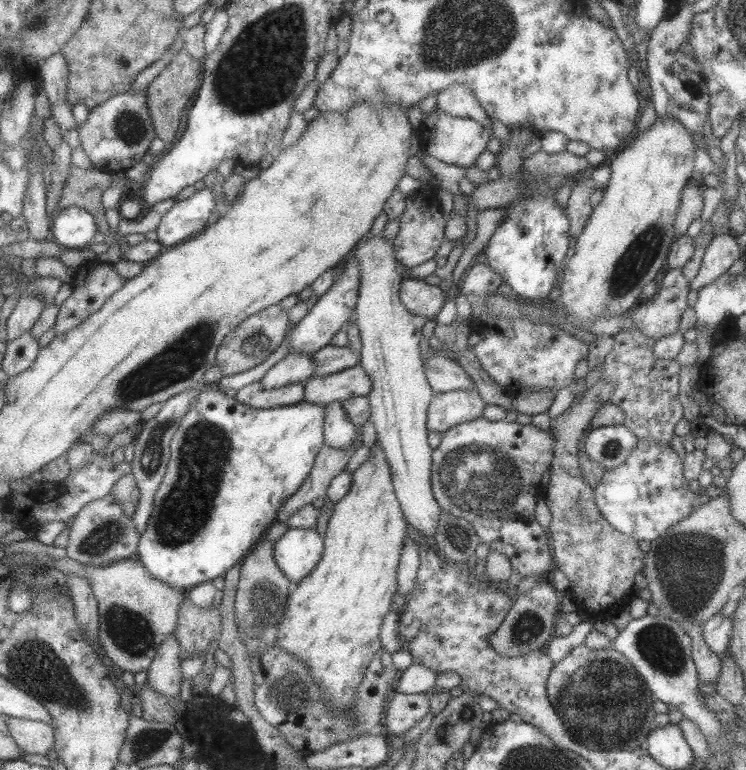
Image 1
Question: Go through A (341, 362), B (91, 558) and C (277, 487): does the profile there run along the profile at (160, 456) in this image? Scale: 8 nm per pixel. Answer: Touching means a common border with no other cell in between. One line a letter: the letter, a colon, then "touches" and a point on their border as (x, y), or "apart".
A: apart
B: touches (134, 525)
C: touches (167, 462)

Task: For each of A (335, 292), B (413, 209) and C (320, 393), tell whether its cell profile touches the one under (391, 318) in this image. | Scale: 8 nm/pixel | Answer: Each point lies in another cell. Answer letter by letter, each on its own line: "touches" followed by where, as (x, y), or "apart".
A: touches (358, 281)
B: touches (394, 257)
C: touches (366, 375)

